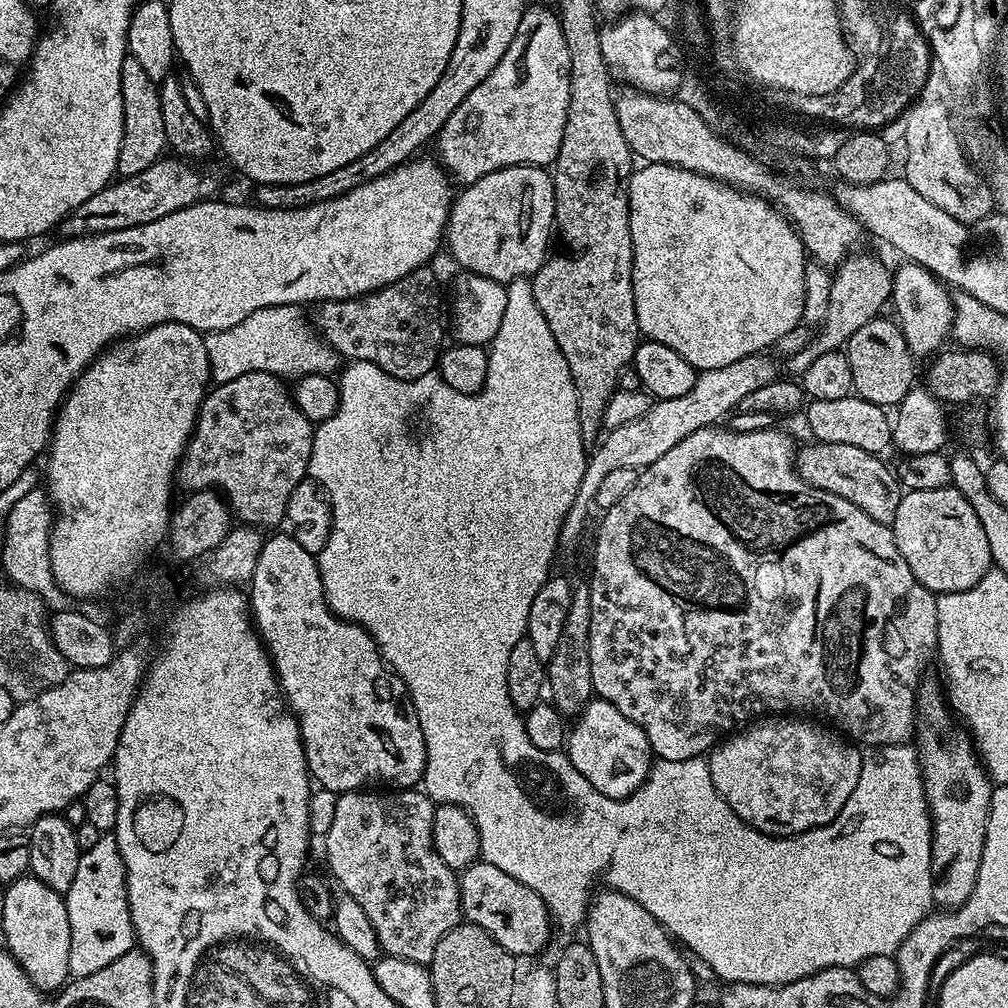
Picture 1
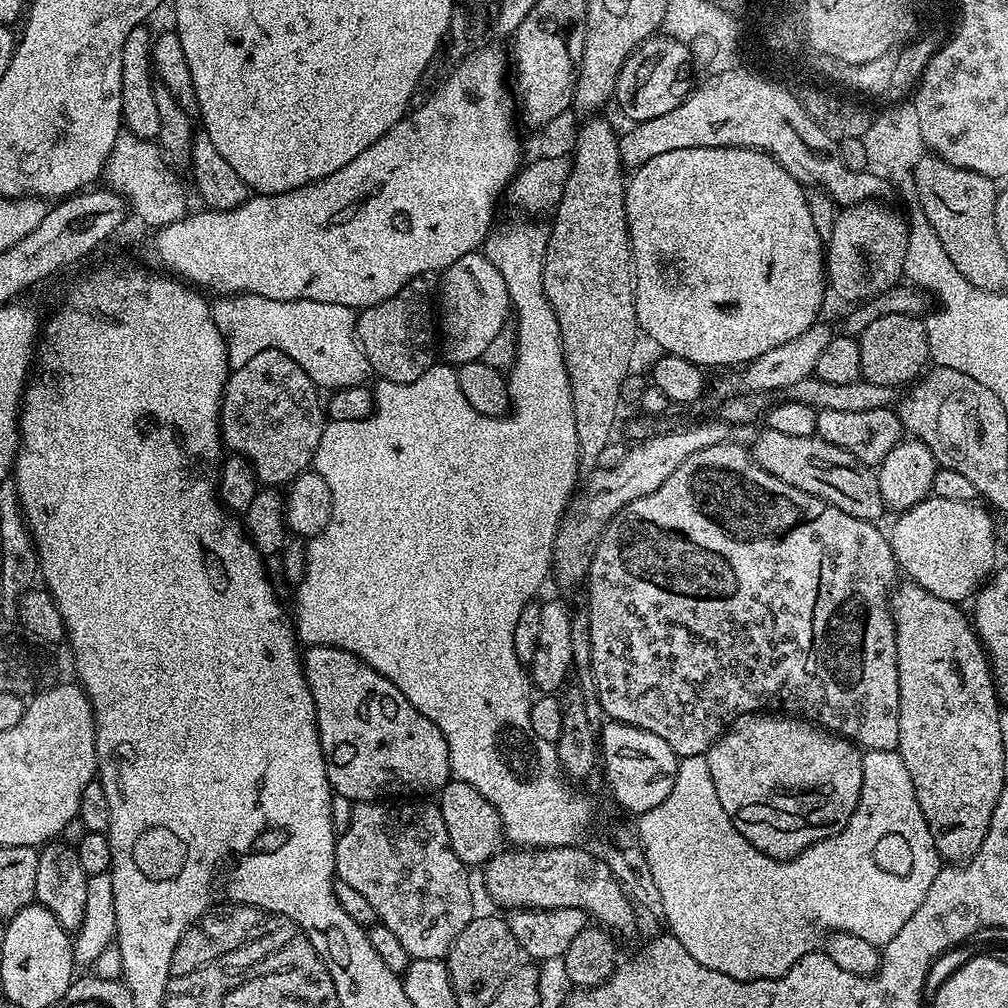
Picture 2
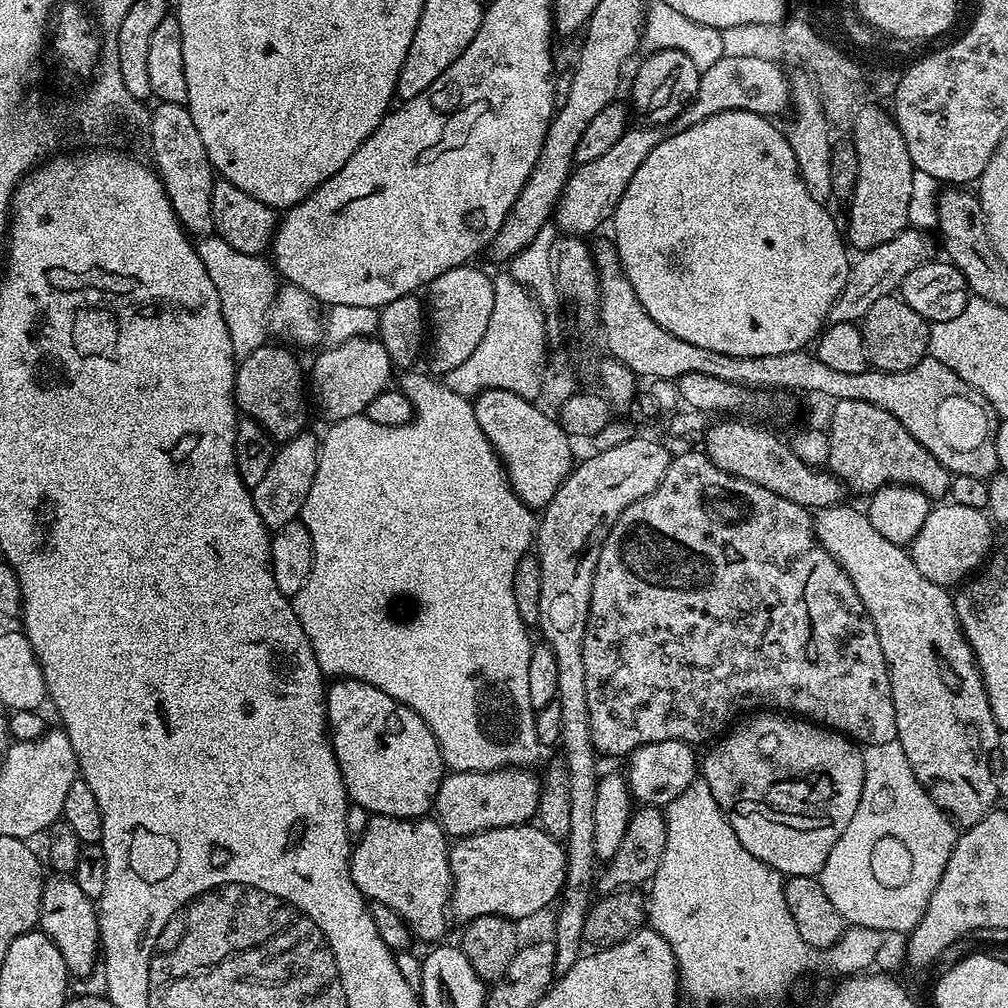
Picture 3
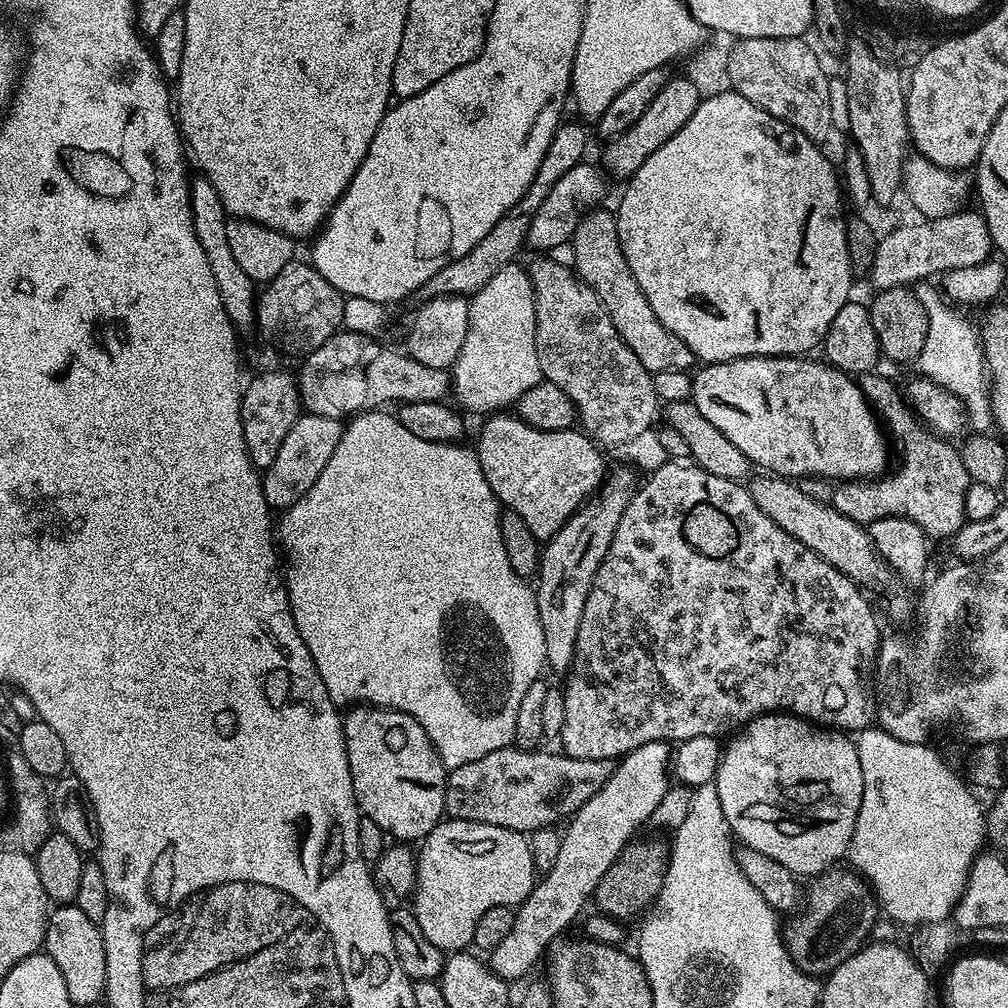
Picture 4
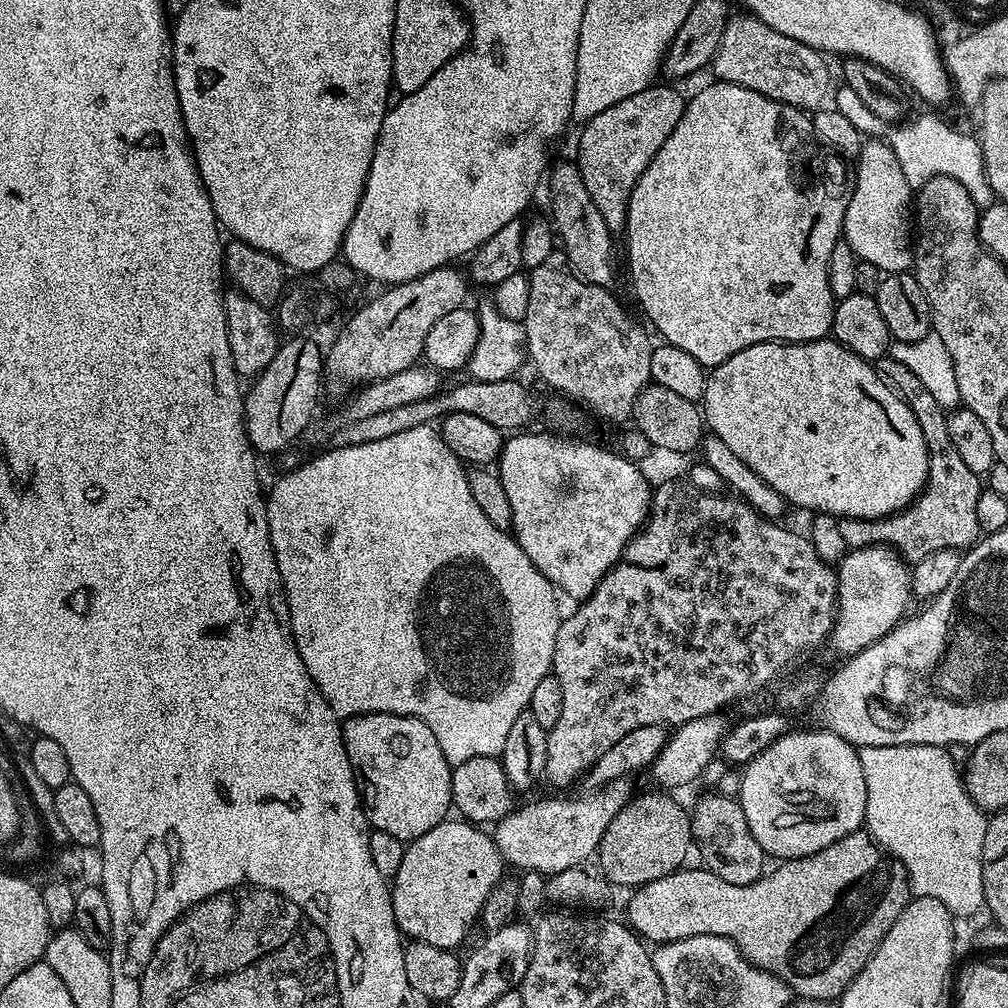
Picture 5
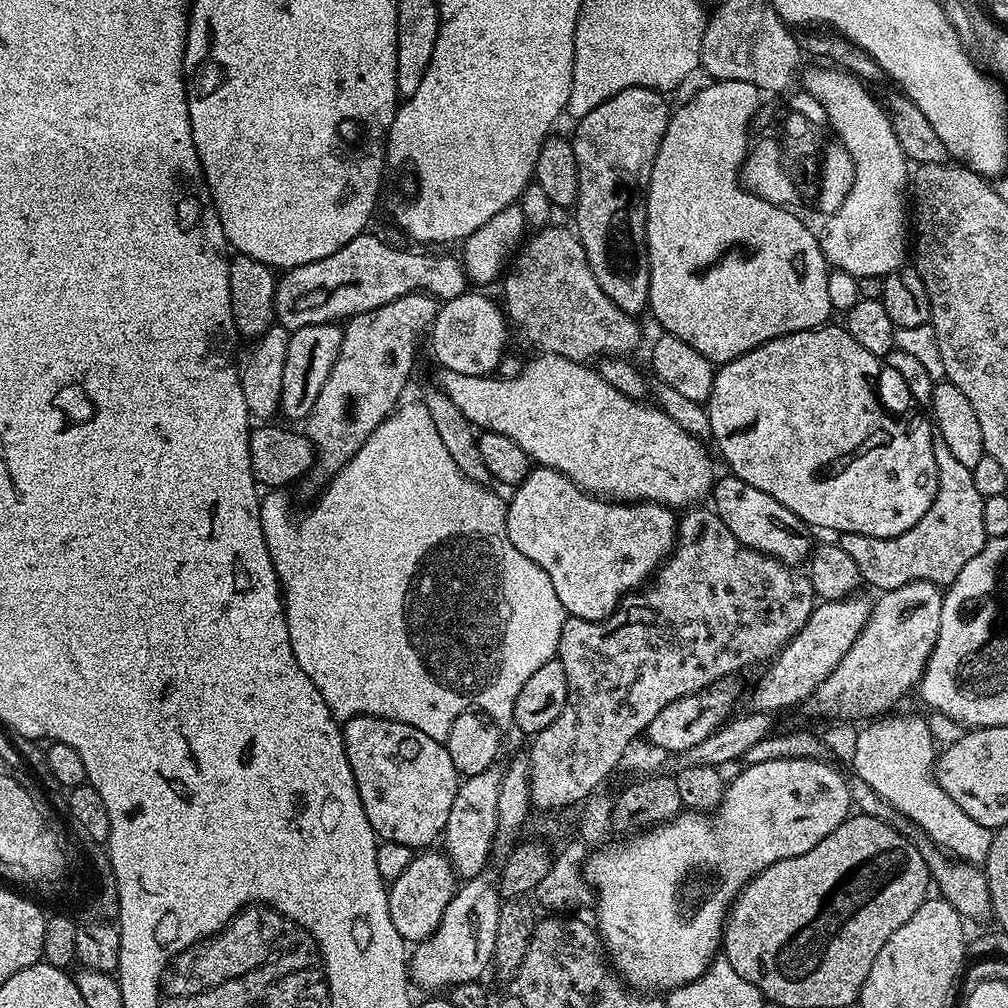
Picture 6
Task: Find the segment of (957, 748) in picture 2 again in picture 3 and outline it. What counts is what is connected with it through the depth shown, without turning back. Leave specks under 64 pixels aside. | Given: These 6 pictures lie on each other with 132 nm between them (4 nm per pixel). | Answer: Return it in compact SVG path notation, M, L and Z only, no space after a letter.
M841 502L821 508L815 513L814 527L816 529L816 538L824 549L829 552L833 558L846 570L846 574L858 590L862 598L862 606L870 614L874 622L874 630L878 634L878 642L882 642L882 654L888 663L888 677L892 687L892 697L894 698L894 714L896 715L896 741L902 746L906 758L910 762L910 770L918 778L918 782L930 794L930 798L943 811L948 813L949 817L957 825L967 826L977 824L987 812L993 811L997 807L996 794L998 794L997 781L994 779L994 767L992 768L992 751L996 748L996 743L1002 739L1000 727L994 722L994 714L990 710L988 701L988 692L984 688L984 679L980 669L976 667L976 655L964 637L964 631L960 628L958 614L956 613L956 602L953 593L947 587L935 584L918 570L918 567L912 561L911 551L907 547L890 542L890 538L882 538L878 530L869 522L867 515L856 508L847 508L847 503Z

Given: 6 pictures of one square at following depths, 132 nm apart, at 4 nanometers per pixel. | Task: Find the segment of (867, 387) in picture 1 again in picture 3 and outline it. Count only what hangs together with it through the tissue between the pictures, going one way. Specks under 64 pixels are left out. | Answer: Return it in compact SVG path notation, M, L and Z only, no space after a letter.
M899 295L883 296L866 310L864 319L858 324L862 334L862 342L866 346L869 365L878 372L897 372L910 370L918 366L918 362L929 355L928 333L929 321L918 314L918 310L910 310Z

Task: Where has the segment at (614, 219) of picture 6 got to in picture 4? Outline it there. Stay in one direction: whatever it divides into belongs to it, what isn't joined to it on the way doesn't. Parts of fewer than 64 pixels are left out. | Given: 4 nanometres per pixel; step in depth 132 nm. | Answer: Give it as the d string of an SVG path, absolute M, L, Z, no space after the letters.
M673 75L666 82L666 86L662 86L662 90L658 90L658 94L654 94L654 102L650 102L650 106L646 106L646 114L642 114L642 118L638 118L638 122L634 122L634 126L630 126L630 130L611 137L605 143L608 145L604 148L603 171L609 177L617 176L620 182L627 181L628 177L633 176L638 170L638 166L642 166L642 162L646 162L646 158L650 154L654 154L654 150L658 150L658 146L662 146L662 142L666 142L666 138L674 138L676 131L682 126L686 126L690 114L694 114L701 99L697 87L688 80L687 75Z

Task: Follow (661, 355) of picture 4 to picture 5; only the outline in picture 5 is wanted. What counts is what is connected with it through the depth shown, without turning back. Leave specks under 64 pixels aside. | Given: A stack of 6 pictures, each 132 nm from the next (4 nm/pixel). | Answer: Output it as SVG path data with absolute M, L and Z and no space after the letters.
M579 163L555 164L547 173L546 188L548 184L548 192L552 195L550 223L558 237L559 247L564 247L563 259L577 276L589 284L611 289L616 280L616 248L612 245L614 233L606 226L606 218L602 218L598 206L594 206L594 198L590 198L586 191Z

